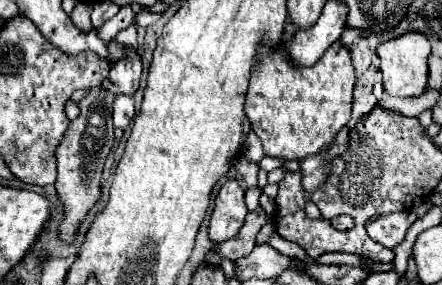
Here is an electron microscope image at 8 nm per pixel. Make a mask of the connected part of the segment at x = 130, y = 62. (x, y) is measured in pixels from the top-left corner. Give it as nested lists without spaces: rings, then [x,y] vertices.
[[[124,46],[124,56],[110,68],[102,88],[112,94],[134,94],[140,84],[142,58],[132,46]]]

